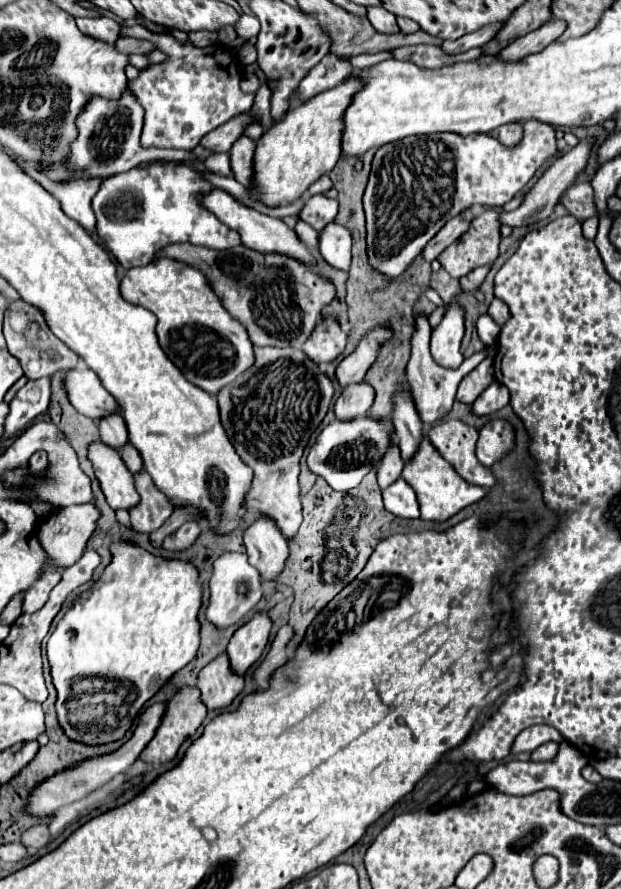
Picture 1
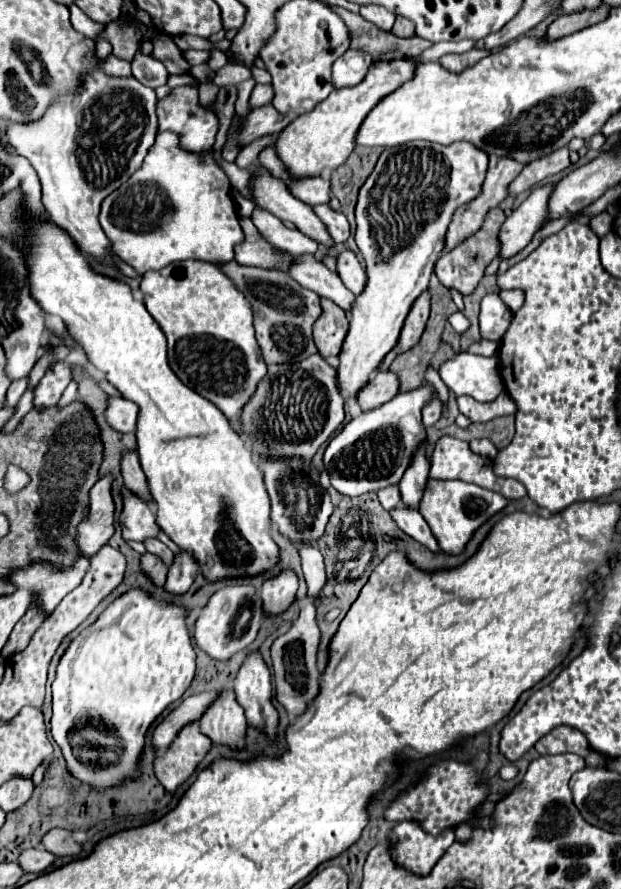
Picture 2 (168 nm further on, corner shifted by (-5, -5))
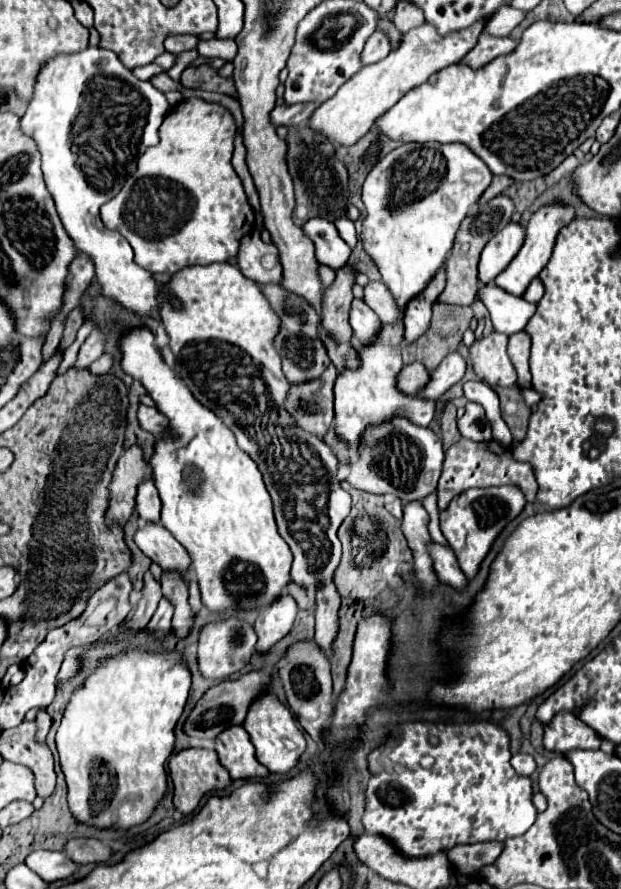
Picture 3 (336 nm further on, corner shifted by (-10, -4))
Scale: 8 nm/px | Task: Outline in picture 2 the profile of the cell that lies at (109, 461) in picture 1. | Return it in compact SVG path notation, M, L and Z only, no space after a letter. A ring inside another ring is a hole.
M126 488L122 492L120 528L126 540L136 540L136 542L154 538L158 532L156 514L150 510L150 506L142 498L138 500L138 496Z

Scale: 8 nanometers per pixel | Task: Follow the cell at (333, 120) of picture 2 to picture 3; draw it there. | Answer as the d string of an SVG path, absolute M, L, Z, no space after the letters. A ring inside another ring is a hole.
M477 21L475 25L453 31L449 35L437 33L437 29L429 23L423 23L421 27L415 27L413 31L407 31L401 35L399 47L391 51L385 59L361 67L347 83L339 87L339 91L319 105L311 117L311 129L327 135L331 141L341 145L353 145L357 143L373 125L375 121L391 109L407 91L419 87L425 83L433 73L437 73L443 67L449 67L453 63L459 63L477 43L485 21Z

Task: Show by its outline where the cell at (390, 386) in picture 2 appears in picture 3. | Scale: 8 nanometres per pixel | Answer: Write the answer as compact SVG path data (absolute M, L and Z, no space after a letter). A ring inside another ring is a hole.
M411 363L399 373L399 389L407 393L419 393L429 383L429 379L431 375L421 363Z

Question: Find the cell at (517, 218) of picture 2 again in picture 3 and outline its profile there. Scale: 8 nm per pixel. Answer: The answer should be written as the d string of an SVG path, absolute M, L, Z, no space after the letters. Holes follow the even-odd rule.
M509 223L487 243L479 259L479 283L491 283L511 263L523 245L523 231L525 227L521 223Z

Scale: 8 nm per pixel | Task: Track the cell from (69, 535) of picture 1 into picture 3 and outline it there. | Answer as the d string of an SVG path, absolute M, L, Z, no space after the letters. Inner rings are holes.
M139 443L131 445L125 449L125 453L121 455L113 481L111 481L111 507L107 511L107 523L117 523L123 525L133 507L135 507L135 495L137 495L137 487L145 481L145 479L153 479L153 471L149 467L149 463L143 459L143 449Z

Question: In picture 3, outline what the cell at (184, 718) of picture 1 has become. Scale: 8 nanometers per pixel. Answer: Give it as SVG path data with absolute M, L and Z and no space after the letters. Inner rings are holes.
M195 747L183 749L181 753L173 755L169 759L169 773L175 785L175 797L173 797L175 809L183 815L191 815L197 809L203 795L227 789L231 785L231 777L227 775L227 769L219 763L217 753L199 753L199 749Z

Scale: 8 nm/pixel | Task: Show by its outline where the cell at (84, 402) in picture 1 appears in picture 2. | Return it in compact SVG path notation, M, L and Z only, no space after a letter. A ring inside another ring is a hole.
M108 396L106 410L104 410L106 422L118 430L118 432L134 432L136 416L138 416L138 406L126 398L116 398Z

